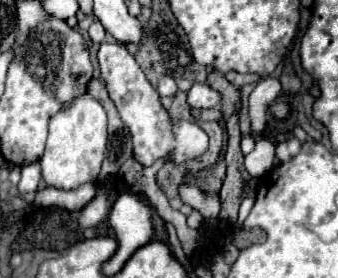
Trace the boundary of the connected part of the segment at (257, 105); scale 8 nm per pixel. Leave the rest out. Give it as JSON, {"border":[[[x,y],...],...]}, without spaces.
{"border":[[[269,76],[269,78],[263,78],[253,90],[253,94],[249,96],[249,116],[251,116],[253,132],[261,132],[265,128],[267,108],[275,102],[279,92],[281,92],[281,82]]]}

